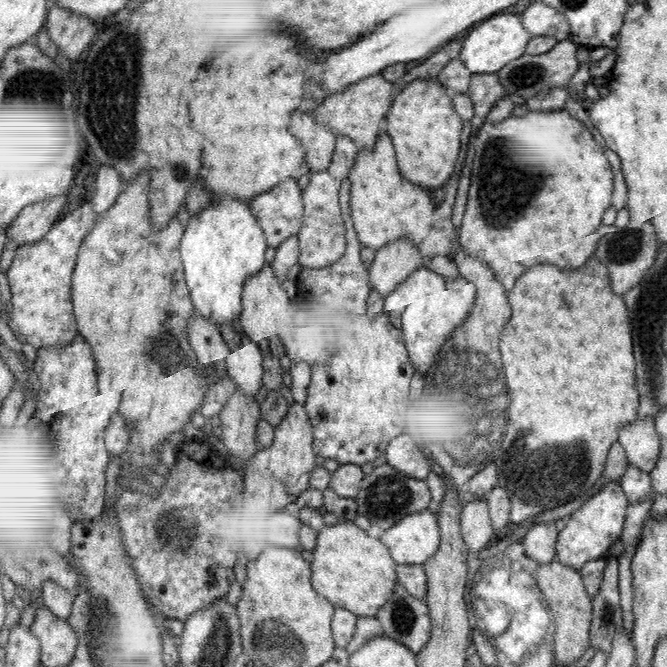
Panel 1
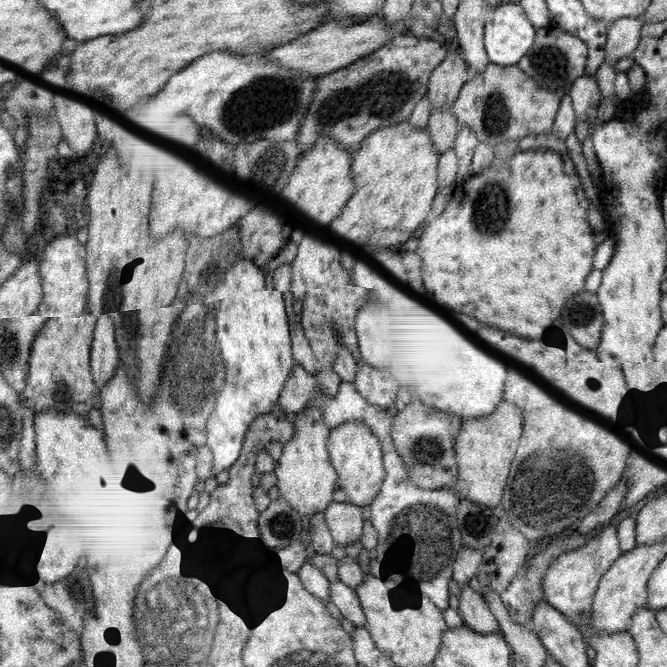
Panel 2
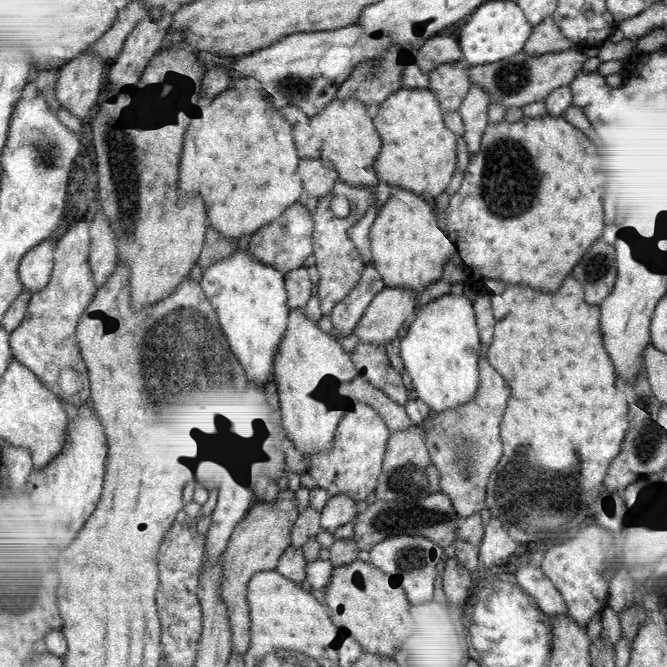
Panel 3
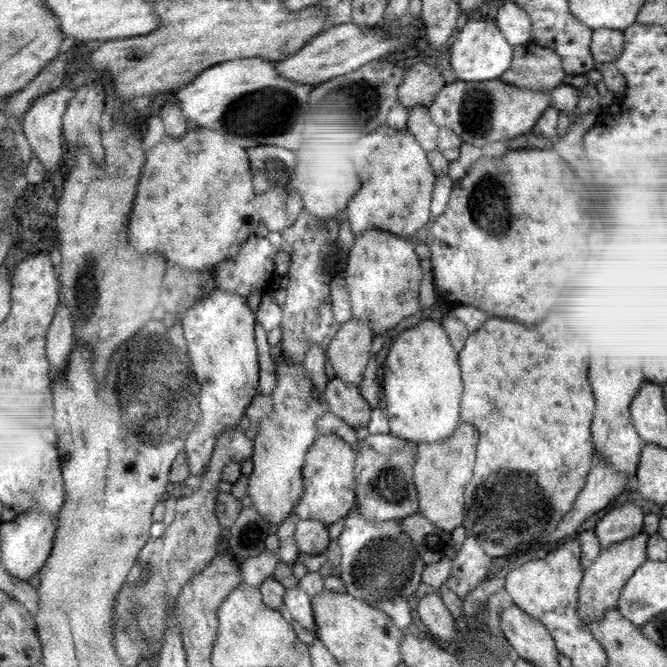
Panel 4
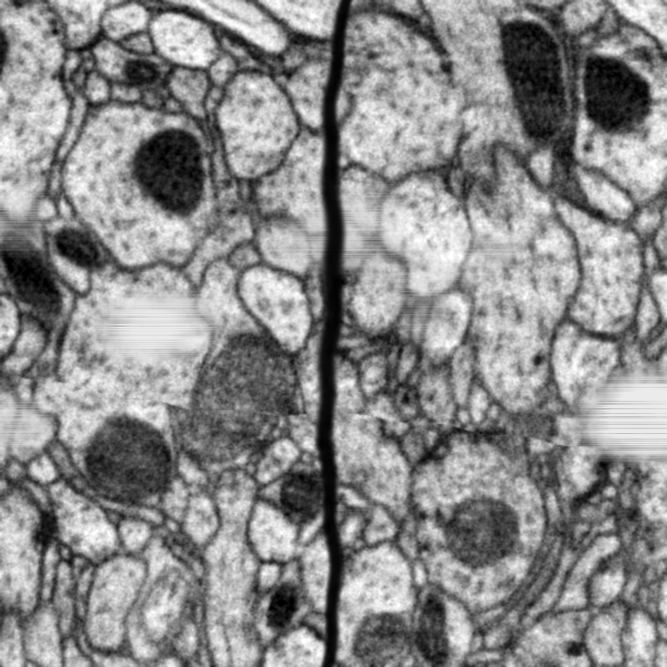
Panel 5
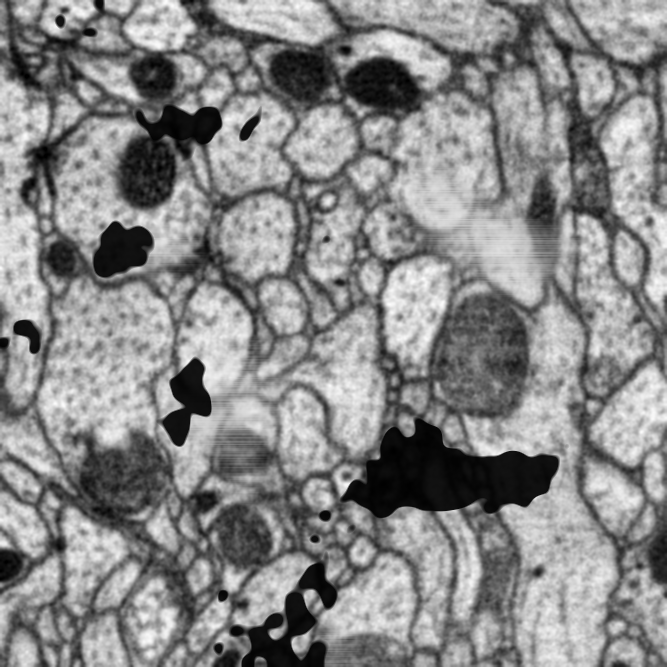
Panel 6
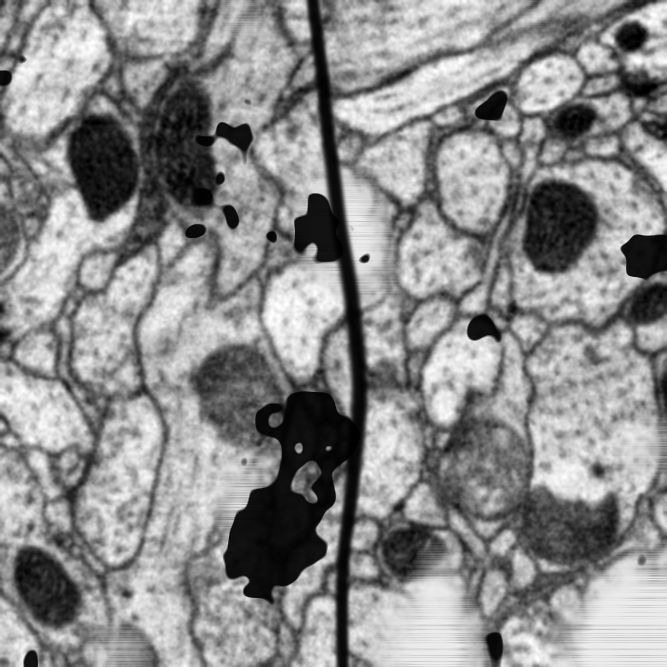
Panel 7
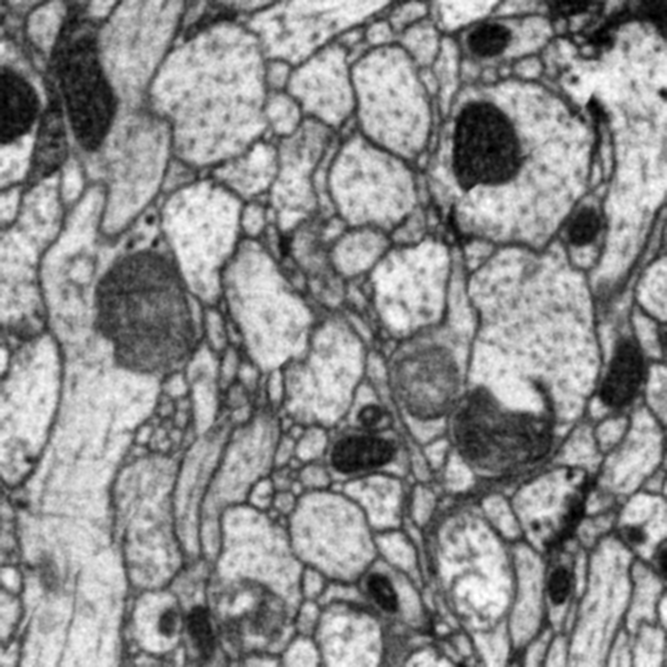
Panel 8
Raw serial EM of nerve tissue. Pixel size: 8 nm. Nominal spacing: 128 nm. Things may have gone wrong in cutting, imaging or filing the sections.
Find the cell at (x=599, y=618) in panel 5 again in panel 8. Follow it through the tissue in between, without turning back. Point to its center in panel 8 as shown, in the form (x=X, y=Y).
(x=0, y=612)

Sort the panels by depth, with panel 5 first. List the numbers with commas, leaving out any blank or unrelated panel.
5, 1, 7, 8, 3, 6, 4, 2

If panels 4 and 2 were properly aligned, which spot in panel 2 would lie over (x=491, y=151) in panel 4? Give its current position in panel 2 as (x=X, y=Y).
(x=506, y=144)

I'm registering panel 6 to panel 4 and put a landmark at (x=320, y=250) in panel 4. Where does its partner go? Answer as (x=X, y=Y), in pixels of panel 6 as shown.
(x=321, y=224)

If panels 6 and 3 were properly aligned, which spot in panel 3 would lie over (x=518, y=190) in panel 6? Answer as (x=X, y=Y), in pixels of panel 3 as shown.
(x=150, y=208)

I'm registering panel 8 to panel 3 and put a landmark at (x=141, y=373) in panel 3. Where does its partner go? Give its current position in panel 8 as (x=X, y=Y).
(x=96, y=321)

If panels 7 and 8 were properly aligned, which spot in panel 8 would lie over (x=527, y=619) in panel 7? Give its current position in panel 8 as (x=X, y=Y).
(x=463, y=519)

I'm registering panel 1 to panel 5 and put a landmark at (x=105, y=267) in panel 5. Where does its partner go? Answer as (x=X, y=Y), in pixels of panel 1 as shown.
(x=598, y=260)

